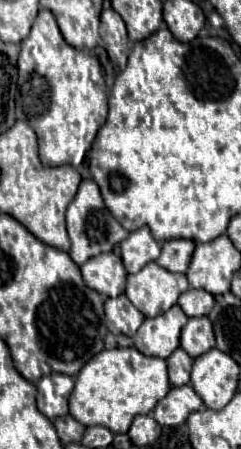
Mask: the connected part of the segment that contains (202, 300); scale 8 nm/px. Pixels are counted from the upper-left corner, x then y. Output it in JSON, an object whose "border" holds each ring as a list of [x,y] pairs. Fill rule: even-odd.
{"border":[[[189,288],[179,296],[179,306],[187,316],[205,316],[211,312],[213,304],[215,304],[213,294],[197,288]]]}

